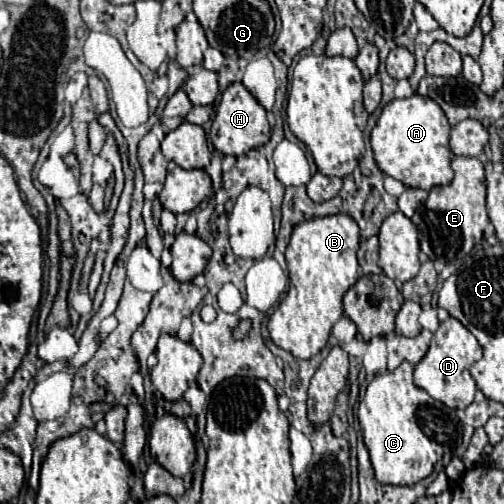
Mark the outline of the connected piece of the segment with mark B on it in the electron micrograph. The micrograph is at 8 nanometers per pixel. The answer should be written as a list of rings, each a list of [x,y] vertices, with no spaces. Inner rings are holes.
[[[349,214],[315,216],[293,228],[285,252],[289,290],[267,324],[271,340],[279,348],[307,360],[327,344],[333,324],[343,316],[343,294],[359,278],[357,250],[359,226]]]

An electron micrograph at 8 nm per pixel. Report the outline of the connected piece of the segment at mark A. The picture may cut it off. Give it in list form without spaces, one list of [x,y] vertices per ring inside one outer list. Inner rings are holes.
[[[413,94],[409,98],[393,98],[389,104],[383,106],[375,128],[371,130],[371,148],[375,154],[375,162],[387,176],[403,182],[409,188],[431,190],[433,186],[447,184],[453,178],[453,170],[451,170],[453,154],[449,148],[449,132],[451,132],[451,126],[435,100],[425,98],[421,94]]]

